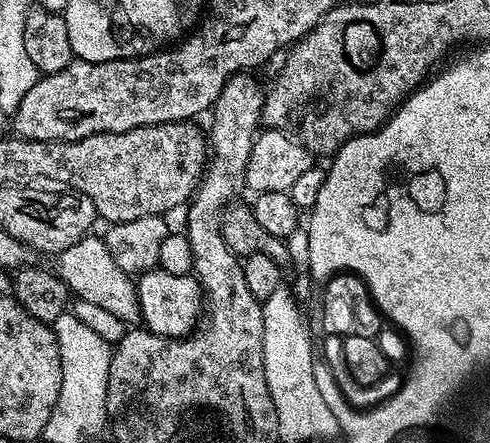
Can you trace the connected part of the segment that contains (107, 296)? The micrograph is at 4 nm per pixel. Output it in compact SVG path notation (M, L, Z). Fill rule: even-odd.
M89 235L82 238L78 243L57 254L55 261L56 274L60 281L66 283L73 298L97 304L125 323L140 321L140 304L135 280L118 267L116 257L106 247L101 236Z

